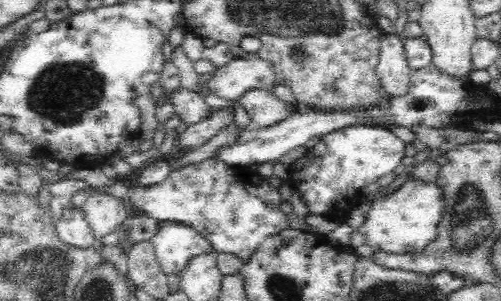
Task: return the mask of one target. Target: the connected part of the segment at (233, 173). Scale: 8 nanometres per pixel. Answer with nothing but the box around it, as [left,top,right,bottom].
[91,158,289,264]

